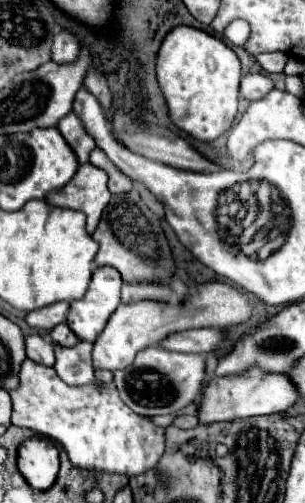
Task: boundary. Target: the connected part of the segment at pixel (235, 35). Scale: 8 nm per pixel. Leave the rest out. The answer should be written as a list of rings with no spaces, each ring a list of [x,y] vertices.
[[[234,19],[234,21],[224,29],[226,39],[230,39],[234,45],[240,45],[240,47],[246,43],[248,35],[250,35],[250,27],[248,27],[248,23],[242,21],[242,19]]]

